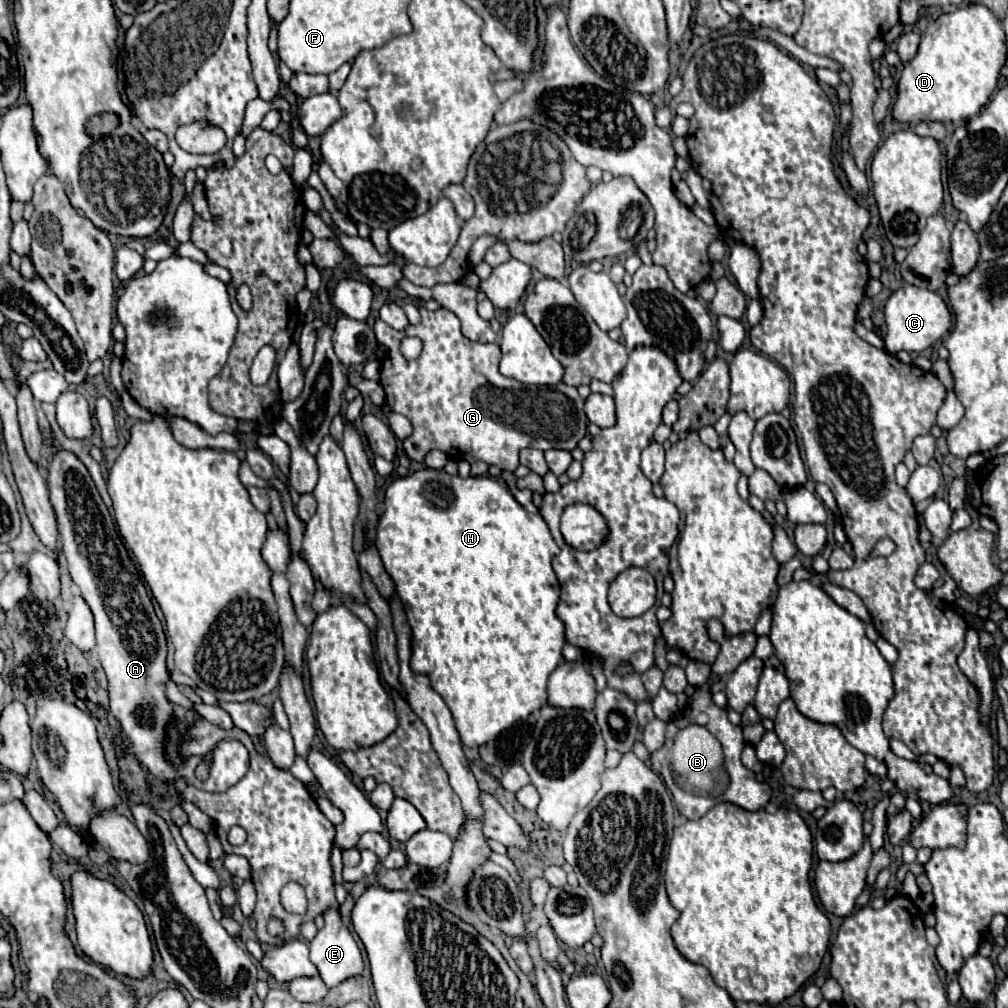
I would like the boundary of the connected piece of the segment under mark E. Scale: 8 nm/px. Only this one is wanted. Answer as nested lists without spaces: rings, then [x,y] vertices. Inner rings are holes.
[[[331,907],[331,909],[325,911],[323,917],[325,917],[323,929],[319,929],[315,939],[309,943],[309,949],[311,949],[311,957],[309,959],[317,967],[319,977],[325,981],[325,985],[327,987],[335,987],[335,985],[343,983],[345,979],[363,973],[363,957],[361,957],[361,951],[359,951],[355,939],[351,937],[349,929],[341,923],[339,909]]]

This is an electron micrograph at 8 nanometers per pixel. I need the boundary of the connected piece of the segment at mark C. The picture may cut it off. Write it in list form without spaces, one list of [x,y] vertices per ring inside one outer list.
[[[905,285],[897,289],[885,303],[885,323],[887,323],[887,335],[885,335],[885,349],[889,353],[909,351],[909,353],[921,353],[927,347],[933,347],[937,341],[941,341],[949,329],[951,329],[951,313],[945,305],[945,301],[929,289]]]

